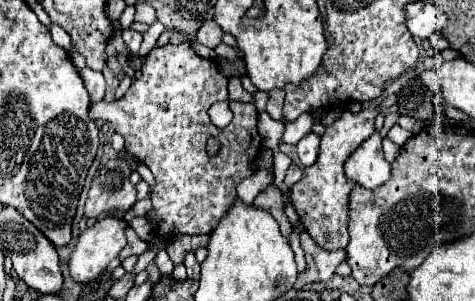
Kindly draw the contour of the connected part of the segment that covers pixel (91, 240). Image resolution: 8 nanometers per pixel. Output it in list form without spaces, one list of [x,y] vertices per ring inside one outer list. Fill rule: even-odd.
[[[106,217],[80,233],[68,261],[70,275],[76,283],[86,285],[94,281],[108,267],[108,263],[118,257],[118,253],[126,245],[126,225],[128,223],[122,219]]]

